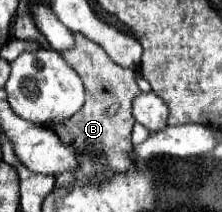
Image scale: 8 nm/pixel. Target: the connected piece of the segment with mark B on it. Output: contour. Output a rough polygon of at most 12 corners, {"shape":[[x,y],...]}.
{"shape":[[73,34],[61,56],[81,76],[79,114],[53,128],[75,142],[83,166],[55,178],[125,174],[137,68],[115,64],[97,42]]}

